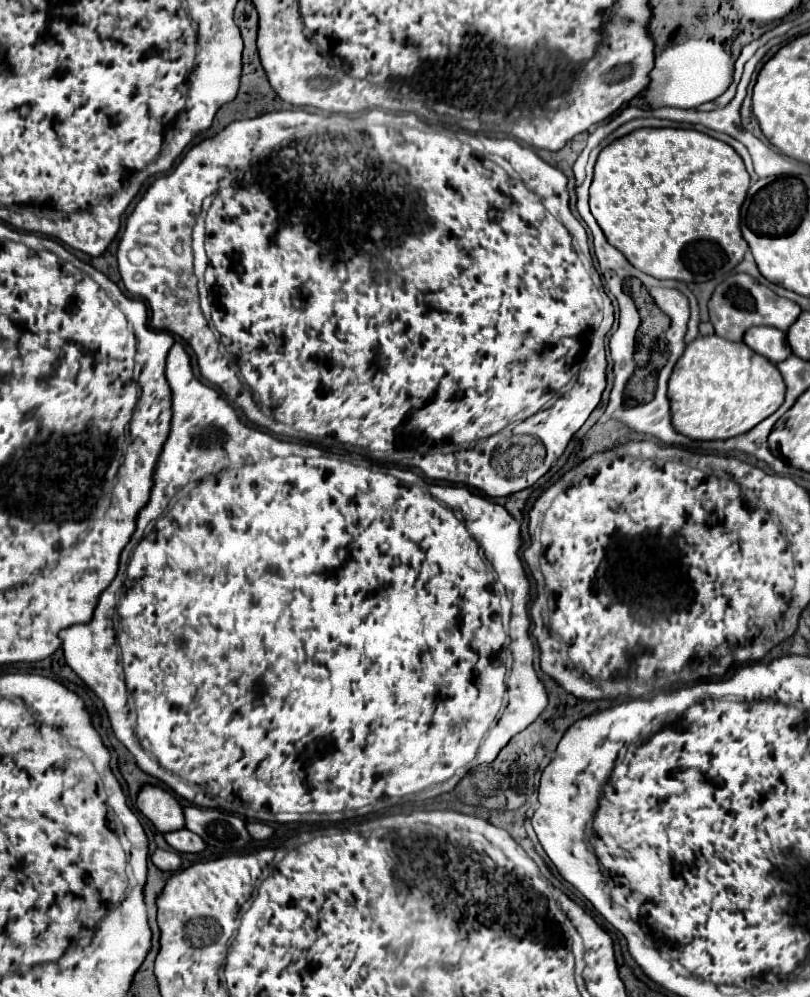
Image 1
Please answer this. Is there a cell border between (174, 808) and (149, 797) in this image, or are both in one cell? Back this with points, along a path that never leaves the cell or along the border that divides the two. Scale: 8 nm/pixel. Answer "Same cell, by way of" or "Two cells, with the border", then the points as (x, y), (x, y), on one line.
Same cell, by way of (150, 796)

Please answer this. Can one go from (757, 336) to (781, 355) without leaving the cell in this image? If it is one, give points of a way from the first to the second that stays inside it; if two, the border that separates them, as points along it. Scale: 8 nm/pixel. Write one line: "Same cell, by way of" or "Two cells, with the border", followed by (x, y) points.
Same cell, by way of (772, 354)

